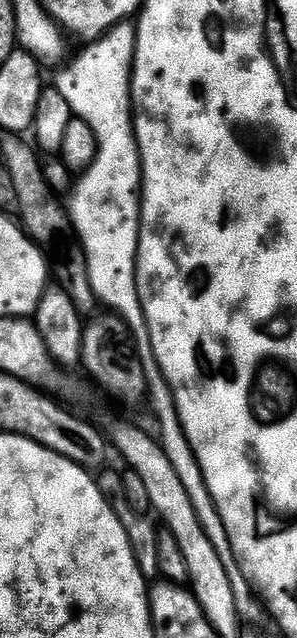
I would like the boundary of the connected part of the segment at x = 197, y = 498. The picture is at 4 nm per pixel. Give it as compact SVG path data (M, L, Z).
M131 21L118 23L116 27L103 34L100 39L88 42L84 46L87 48L76 59L74 56L65 67L65 71L79 78L79 95L83 98L84 112L82 111L82 114L87 117L99 115L99 127L97 123L99 152L95 160L91 162L90 167L78 176L73 187L73 196L75 195L76 201L79 202L77 234L83 244L83 251L87 254L89 277L95 290L96 300L100 304L108 303L111 306L108 308L114 314L123 318L131 331L131 339L137 348L137 354L147 378L147 395L149 400L151 399L152 409L155 410L155 419L159 422L157 438L163 445L165 457L169 457L170 463L173 464L173 470L176 471L177 477L181 477L185 490L189 492L189 501L193 501L193 509L197 509L197 517L205 529L205 534L209 536L209 542L213 545L213 549L217 549L217 554L221 556L221 561L225 565L225 573L229 577L229 585L233 585L233 597L237 601L240 618L245 621L259 621L259 618L265 615L264 608L261 606L260 600L257 598L250 581L245 577L245 573L229 545L229 533L225 533L225 525L217 513L217 505L205 485L201 465L189 445L189 437L185 437L185 429L182 421L179 420L171 387L165 381L165 377L161 373L161 365L157 365L157 357L153 353L153 345L149 337L149 325L145 321L145 313L141 309L141 301L135 284L135 258L139 248L139 208L141 206L141 184L143 182L143 166L139 160L139 146L135 140L135 116L131 105L131 66L135 63L135 28L136 24Z

